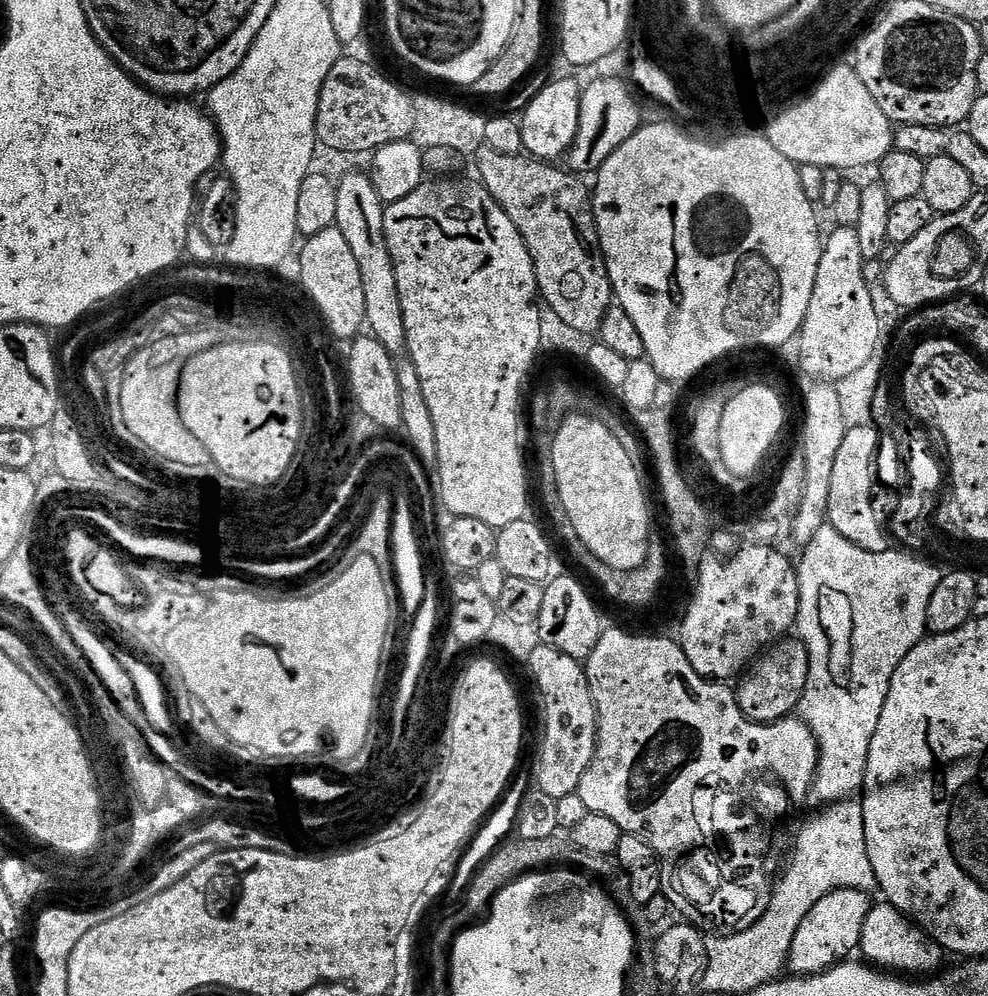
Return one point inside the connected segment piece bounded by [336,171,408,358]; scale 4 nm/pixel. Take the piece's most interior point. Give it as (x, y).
(360, 219)

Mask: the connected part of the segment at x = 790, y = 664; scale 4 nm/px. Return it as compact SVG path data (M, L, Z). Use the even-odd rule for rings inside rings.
M784 638L771 645L745 671L739 681L740 686L736 688L736 700L748 720L757 724L772 724L789 717L799 707L807 678L809 652L804 642L798 638Z

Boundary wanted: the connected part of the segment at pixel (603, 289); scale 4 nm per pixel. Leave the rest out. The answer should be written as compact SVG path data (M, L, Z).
M483 147L478 153L480 159L479 183L492 195L494 202L502 206L506 218L514 222L518 234L526 242L526 250L530 250L530 258L536 271L536 286L543 303L552 308L566 326L584 333L599 333L602 318L606 318L606 310L613 307L614 293L608 277L608 267L600 249L600 235L596 232L596 215L592 212L590 188L583 184L579 175L565 170L552 162L533 160L527 154L511 156L495 152L490 147Z

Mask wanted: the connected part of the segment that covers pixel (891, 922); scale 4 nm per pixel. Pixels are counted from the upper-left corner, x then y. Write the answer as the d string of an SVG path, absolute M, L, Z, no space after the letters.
M887 902L873 903L872 909L862 922L859 955L869 965L875 966L889 974L903 974L908 978L924 978L935 973L936 968L946 959L946 953L939 942L930 938L909 916L899 912L893 904Z

